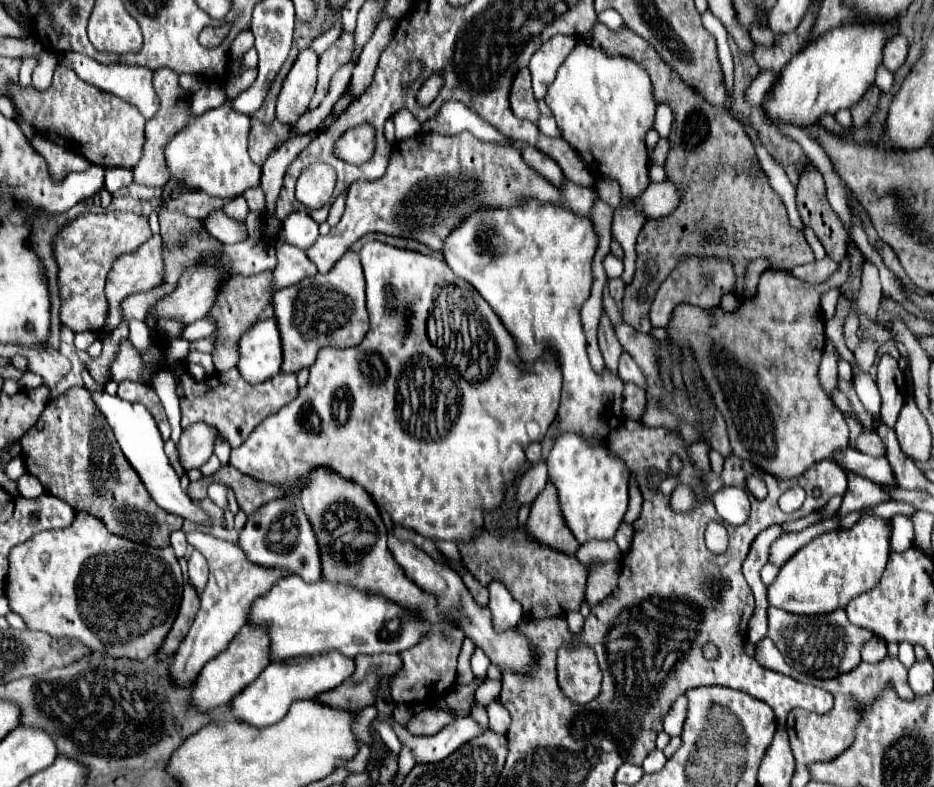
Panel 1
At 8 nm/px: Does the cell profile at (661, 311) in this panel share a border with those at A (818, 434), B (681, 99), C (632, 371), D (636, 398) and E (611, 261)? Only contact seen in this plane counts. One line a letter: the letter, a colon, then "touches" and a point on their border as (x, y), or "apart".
A: touches (692, 304)
B: touches (682, 264)
C: apart
D: apart
E: apart

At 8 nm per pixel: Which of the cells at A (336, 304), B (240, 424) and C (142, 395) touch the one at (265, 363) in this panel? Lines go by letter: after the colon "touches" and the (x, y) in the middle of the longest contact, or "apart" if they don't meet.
A: touches (281, 340)
B: touches (255, 383)
C: apart

